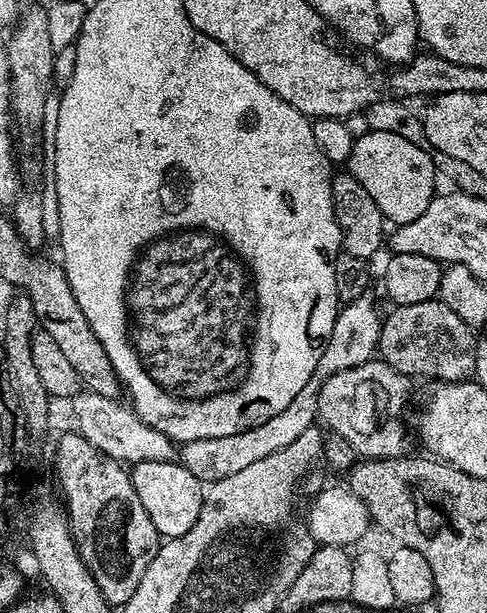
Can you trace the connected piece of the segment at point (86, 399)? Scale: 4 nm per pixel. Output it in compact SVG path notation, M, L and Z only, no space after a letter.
M83 392L74 399L75 422L77 432L93 448L105 452L113 460L124 464L134 464L136 462L174 462L177 458L176 443L171 441L169 436L149 428L149 424L142 422L136 416L130 405L122 401L106 398L100 394Z

